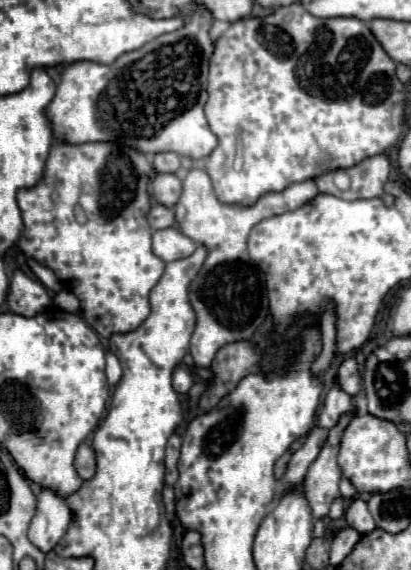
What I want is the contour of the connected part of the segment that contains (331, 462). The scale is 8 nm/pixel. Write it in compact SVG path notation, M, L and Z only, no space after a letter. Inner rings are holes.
M349 411L341 415L339 423L329 431L327 443L323 445L319 457L311 463L307 475L305 475L305 493L309 493L309 501L313 501L313 517L321 519L327 517L329 507L335 499L341 497L339 481L343 477L339 465L337 465L337 453L339 453L339 441L349 425L349 421L355 417L355 411Z

